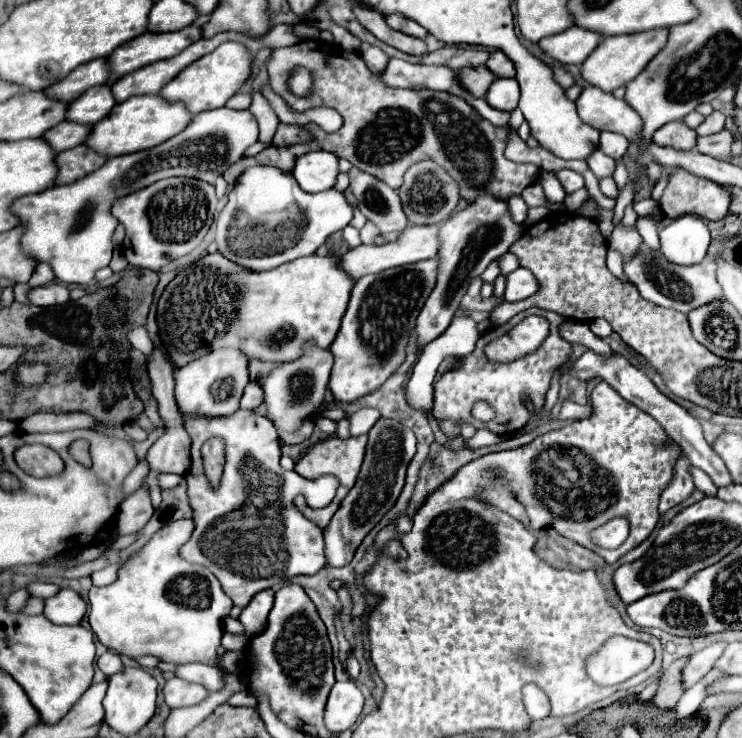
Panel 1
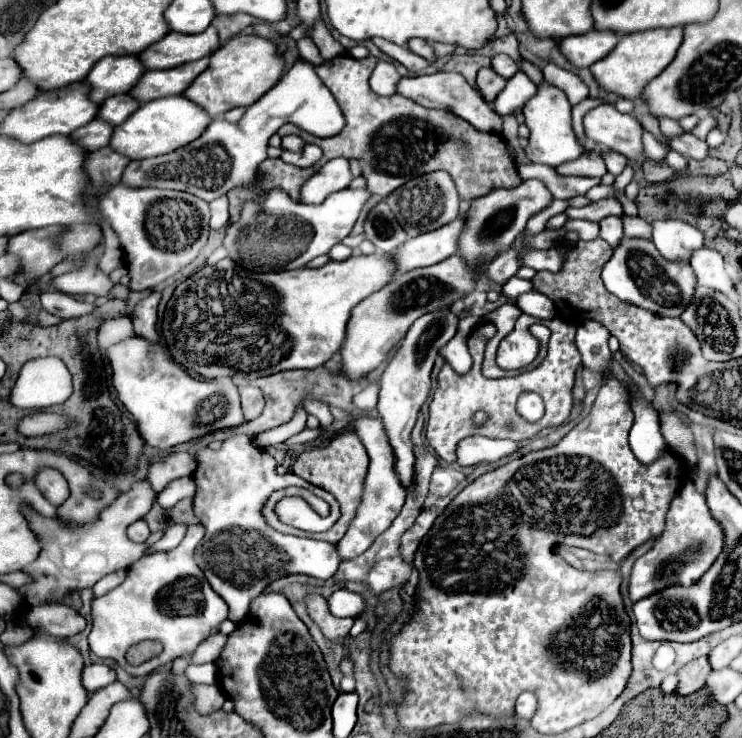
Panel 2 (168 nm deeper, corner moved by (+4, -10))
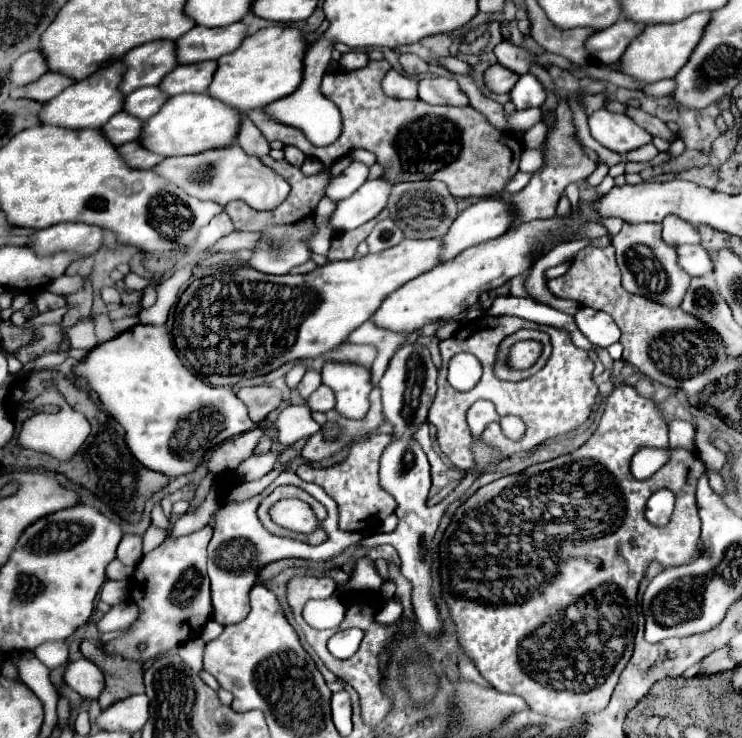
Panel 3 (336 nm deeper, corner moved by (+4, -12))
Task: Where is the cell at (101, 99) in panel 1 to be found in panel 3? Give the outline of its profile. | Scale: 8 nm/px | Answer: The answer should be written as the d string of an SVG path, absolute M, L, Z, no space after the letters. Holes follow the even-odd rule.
M158 86L138 88L136 92L126 96L124 110L132 112L134 116L140 116L140 120L152 118L168 100L168 94L164 94Z

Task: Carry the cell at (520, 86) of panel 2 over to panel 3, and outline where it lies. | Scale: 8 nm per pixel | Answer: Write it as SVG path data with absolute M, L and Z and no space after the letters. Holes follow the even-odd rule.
M524 74L518 80L516 88L512 88L510 96L512 96L512 102L516 104L518 110L542 106L546 100L546 88L540 84L540 80L534 74Z

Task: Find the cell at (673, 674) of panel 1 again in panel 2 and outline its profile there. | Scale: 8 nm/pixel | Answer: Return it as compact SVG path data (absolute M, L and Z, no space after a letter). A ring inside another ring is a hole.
M700 656L692 662L688 662L684 668L680 668L676 672L678 676L678 684L676 684L676 690L674 694L676 696L688 696L696 690L700 690L704 686L704 680L706 676L710 674L710 666L708 666L708 658L706 656Z

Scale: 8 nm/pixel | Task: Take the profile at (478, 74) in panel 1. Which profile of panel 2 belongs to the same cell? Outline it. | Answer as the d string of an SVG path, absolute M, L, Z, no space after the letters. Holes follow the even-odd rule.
M484 68L484 70L478 72L476 84L478 84L478 90L480 90L482 98L486 102L492 102L498 96L498 92L506 86L506 80L500 78L492 68Z

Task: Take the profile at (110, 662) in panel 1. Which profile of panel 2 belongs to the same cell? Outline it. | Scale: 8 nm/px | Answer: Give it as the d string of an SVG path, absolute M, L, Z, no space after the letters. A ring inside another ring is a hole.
M92 664L92 666L84 668L82 684L84 684L84 688L88 692L104 688L104 686L108 686L112 682L116 682L116 672L110 666L106 666L106 664Z

